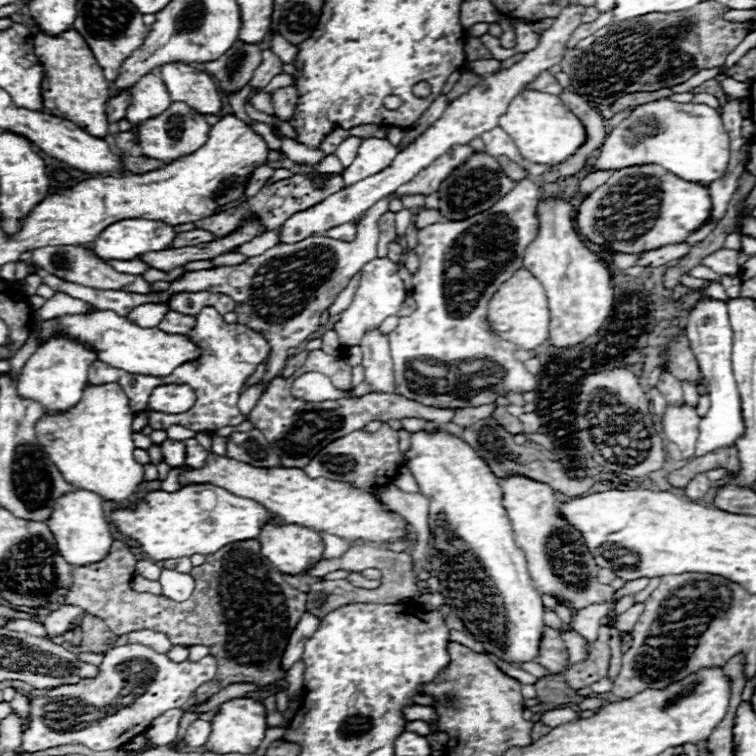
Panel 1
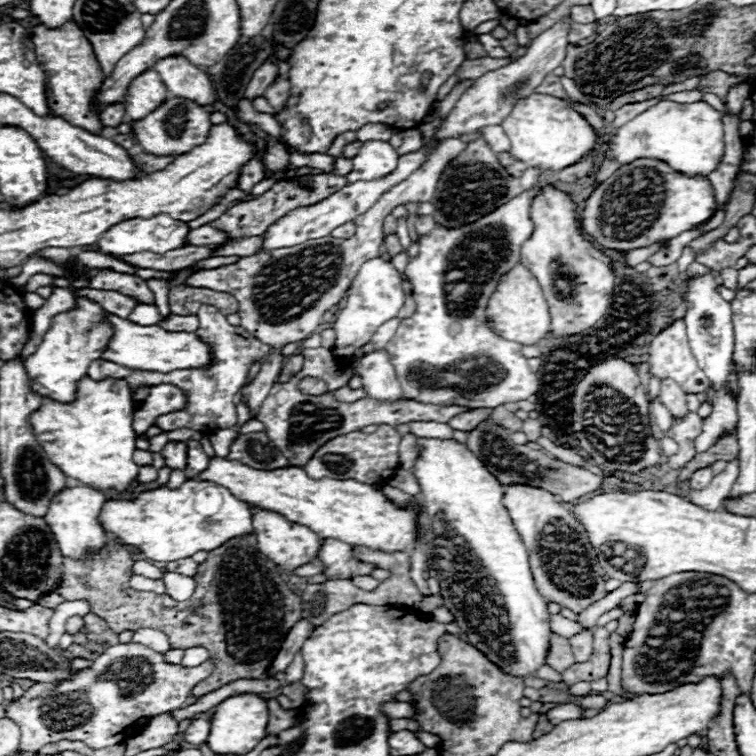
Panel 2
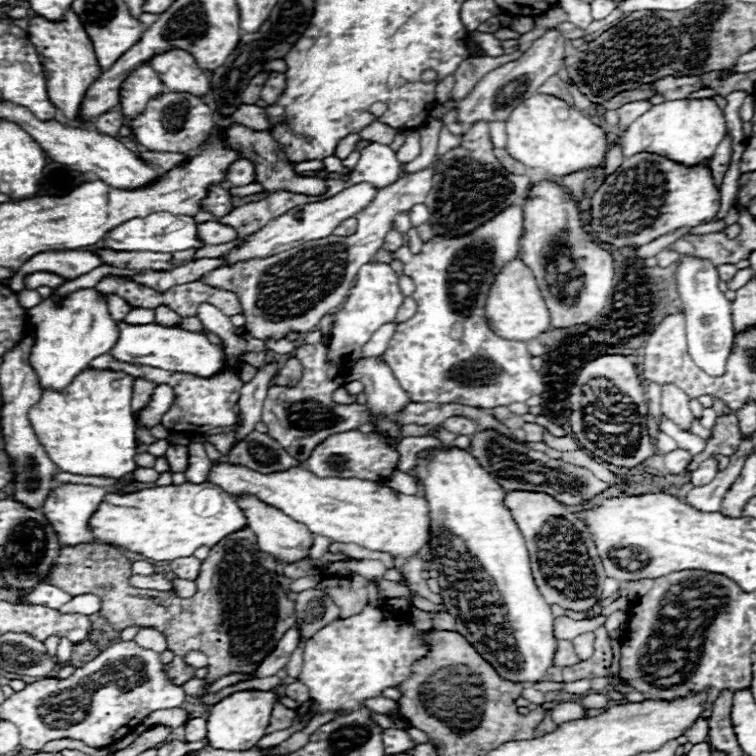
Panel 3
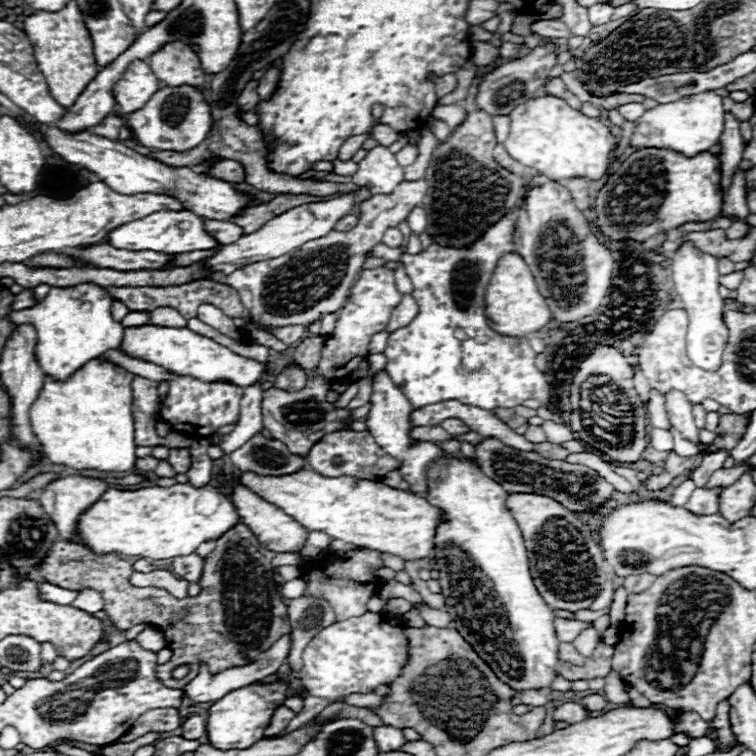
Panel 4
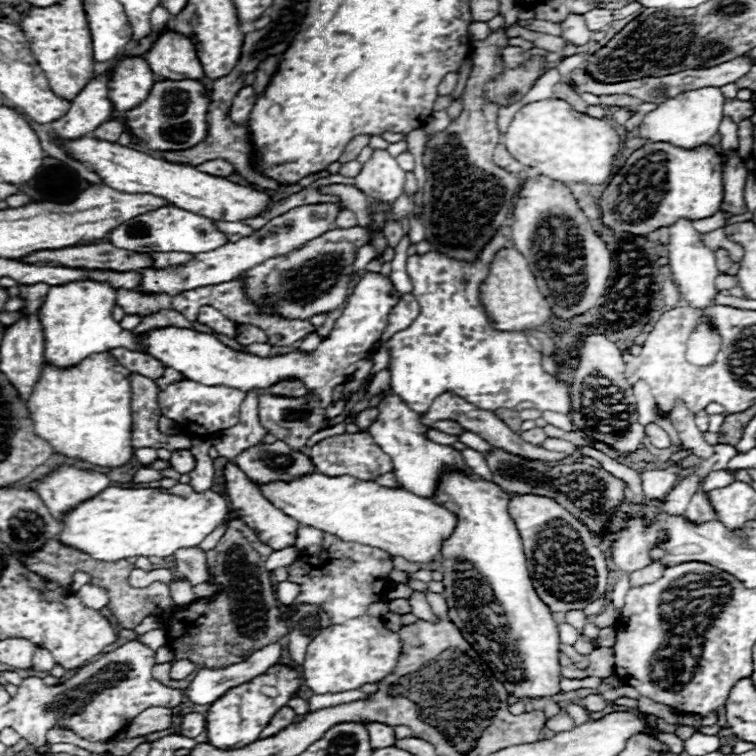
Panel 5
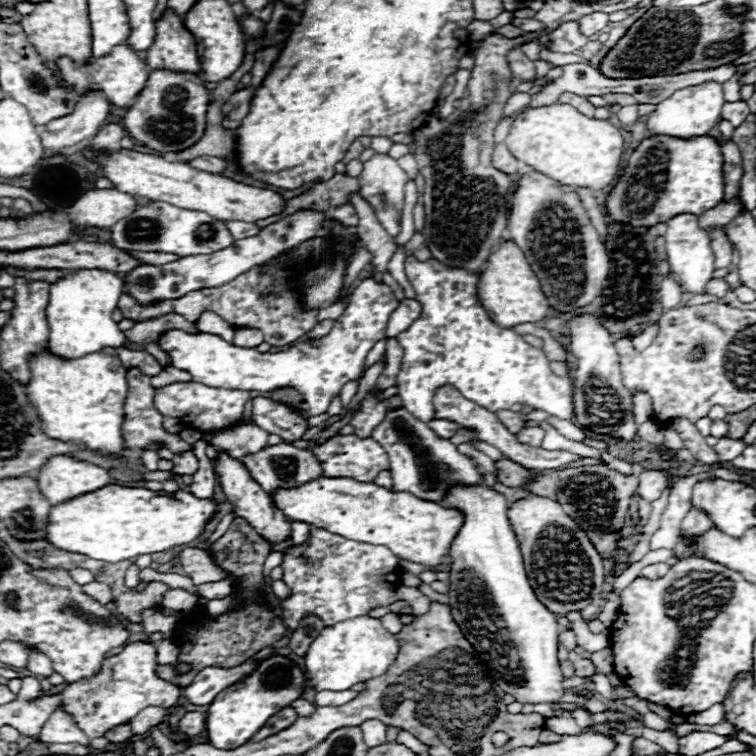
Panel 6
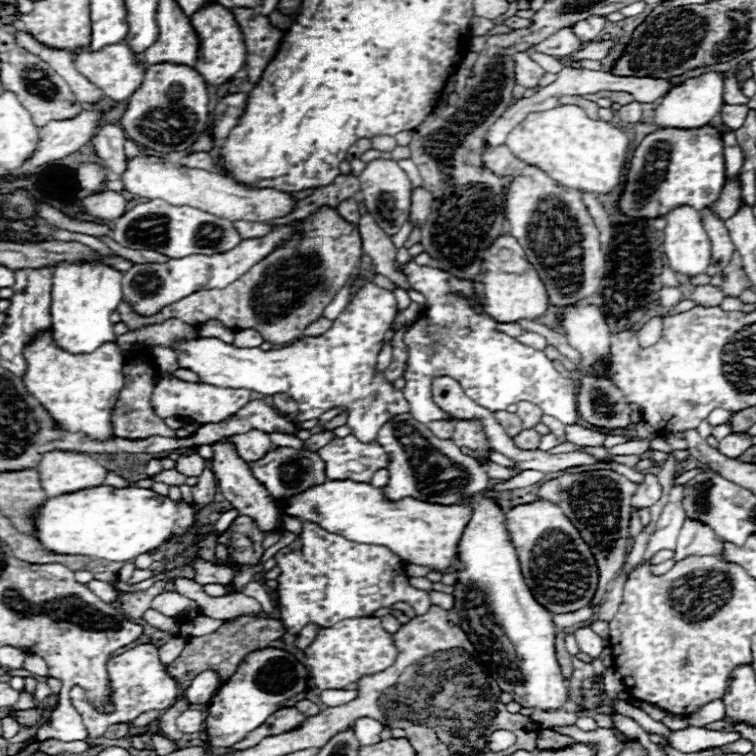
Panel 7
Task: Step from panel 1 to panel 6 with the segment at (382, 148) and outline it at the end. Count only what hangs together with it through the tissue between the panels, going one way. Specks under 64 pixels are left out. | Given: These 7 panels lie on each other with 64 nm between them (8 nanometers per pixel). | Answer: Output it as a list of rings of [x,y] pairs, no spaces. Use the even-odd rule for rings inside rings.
[[[376,154],[368,162],[364,162],[364,170],[358,176],[358,182],[360,182],[360,196],[372,204],[374,214],[382,224],[382,228],[390,236],[396,236],[400,232],[400,218],[404,208],[404,186],[408,182],[406,172],[388,154]]]

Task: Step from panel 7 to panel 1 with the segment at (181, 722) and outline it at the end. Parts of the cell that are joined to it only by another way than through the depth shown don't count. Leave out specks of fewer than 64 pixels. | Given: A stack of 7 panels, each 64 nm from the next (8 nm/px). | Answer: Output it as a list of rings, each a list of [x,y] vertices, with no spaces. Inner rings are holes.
[[[194,720],[188,730],[186,730],[186,736],[184,736],[184,742],[192,748],[198,748],[198,746],[204,746],[206,740],[210,736],[210,722],[206,720]]]

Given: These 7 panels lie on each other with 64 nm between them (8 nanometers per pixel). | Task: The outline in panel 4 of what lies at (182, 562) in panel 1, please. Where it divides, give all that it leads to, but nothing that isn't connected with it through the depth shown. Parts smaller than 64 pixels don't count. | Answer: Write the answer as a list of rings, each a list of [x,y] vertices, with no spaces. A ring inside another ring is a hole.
[[[196,552],[186,556],[176,556],[172,560],[172,572],[188,582],[198,582],[202,578],[202,568],[204,568],[204,558],[198,556]]]

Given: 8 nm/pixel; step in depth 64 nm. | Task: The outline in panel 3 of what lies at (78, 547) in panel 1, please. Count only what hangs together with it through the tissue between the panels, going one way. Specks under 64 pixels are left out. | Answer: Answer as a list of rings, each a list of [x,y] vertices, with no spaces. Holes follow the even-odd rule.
[[[70,482],[60,484],[58,488],[54,488],[48,494],[48,498],[44,500],[42,512],[54,526],[62,546],[76,546],[76,544],[92,542],[92,532],[90,532],[88,520],[94,514],[94,510],[98,508],[98,504],[104,500],[104,496],[106,496],[106,488],[98,488],[98,486],[90,486],[90,484],[70,484]]]

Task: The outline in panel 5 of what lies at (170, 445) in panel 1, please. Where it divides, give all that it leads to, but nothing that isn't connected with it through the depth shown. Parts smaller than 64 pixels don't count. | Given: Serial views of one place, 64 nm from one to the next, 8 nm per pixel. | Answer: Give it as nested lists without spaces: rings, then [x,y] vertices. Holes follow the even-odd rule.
[[[174,450],[172,452],[172,458],[168,460],[170,462],[170,466],[176,470],[176,472],[180,472],[180,474],[188,474],[188,472],[192,472],[194,470],[194,456],[192,456],[192,452],[190,450]]]

